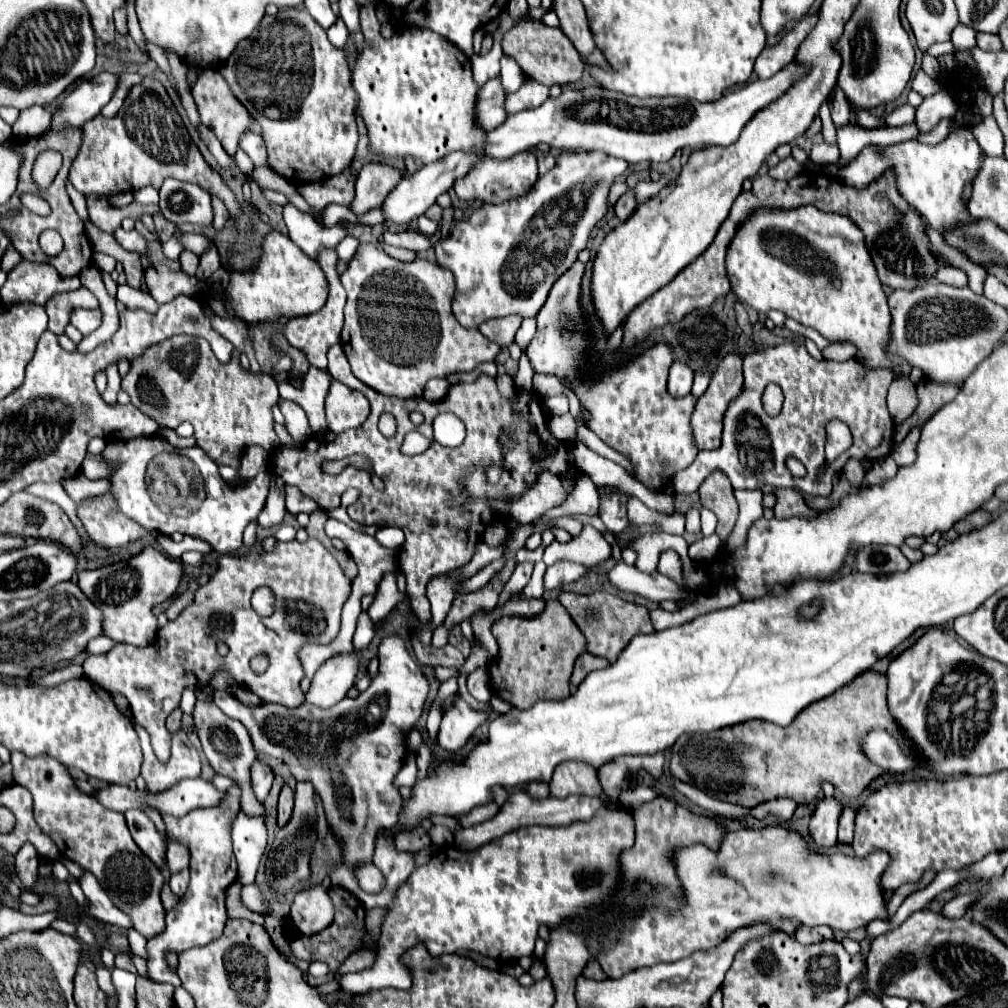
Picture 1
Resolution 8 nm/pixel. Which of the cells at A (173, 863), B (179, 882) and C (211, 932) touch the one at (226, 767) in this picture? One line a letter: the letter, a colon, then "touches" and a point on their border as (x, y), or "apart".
A: apart
B: apart
C: touches (239, 794)

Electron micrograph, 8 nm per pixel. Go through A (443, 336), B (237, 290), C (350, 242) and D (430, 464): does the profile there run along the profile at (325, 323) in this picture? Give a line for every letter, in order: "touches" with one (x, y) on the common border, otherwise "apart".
A: touches (343, 308)
B: touches (327, 293)
C: touches (337, 253)
D: touches (327, 354)

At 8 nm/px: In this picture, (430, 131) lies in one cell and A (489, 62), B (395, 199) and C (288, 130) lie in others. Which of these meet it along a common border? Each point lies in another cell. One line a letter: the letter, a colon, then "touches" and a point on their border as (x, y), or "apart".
A: touches (472, 75)
B: touches (448, 155)
C: touches (353, 89)

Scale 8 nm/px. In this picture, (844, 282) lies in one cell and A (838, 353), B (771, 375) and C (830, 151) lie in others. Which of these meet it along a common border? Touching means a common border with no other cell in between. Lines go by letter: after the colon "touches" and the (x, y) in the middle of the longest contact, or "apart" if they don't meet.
A: touches (847, 343)
B: touches (873, 370)
C: apart

